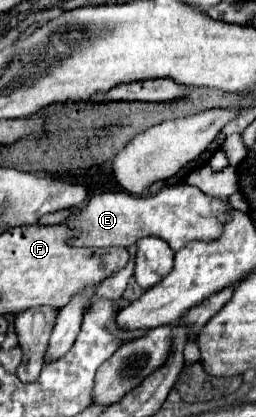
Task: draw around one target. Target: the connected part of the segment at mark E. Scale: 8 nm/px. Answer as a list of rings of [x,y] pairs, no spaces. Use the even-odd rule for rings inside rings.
[[[190,184],[166,186],[158,194],[152,196],[132,196],[128,192],[104,192],[90,198],[86,208],[78,210],[74,218],[66,224],[80,230],[80,236],[72,240],[74,246],[94,246],[94,248],[110,248],[122,246],[128,248],[136,244],[140,238],[156,236],[170,244],[174,252],[186,246],[192,240],[214,242],[222,234],[222,226],[228,220],[230,206],[220,202],[218,198],[210,198],[202,194],[202,190]]]

